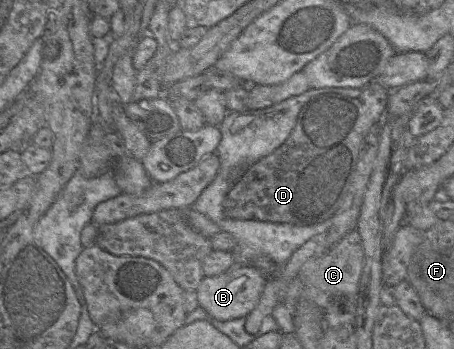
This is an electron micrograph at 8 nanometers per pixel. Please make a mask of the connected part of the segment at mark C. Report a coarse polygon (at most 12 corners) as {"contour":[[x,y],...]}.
{"contour":[[356,228],[296,277],[268,278],[246,332],[281,303],[356,306],[363,257]]}

